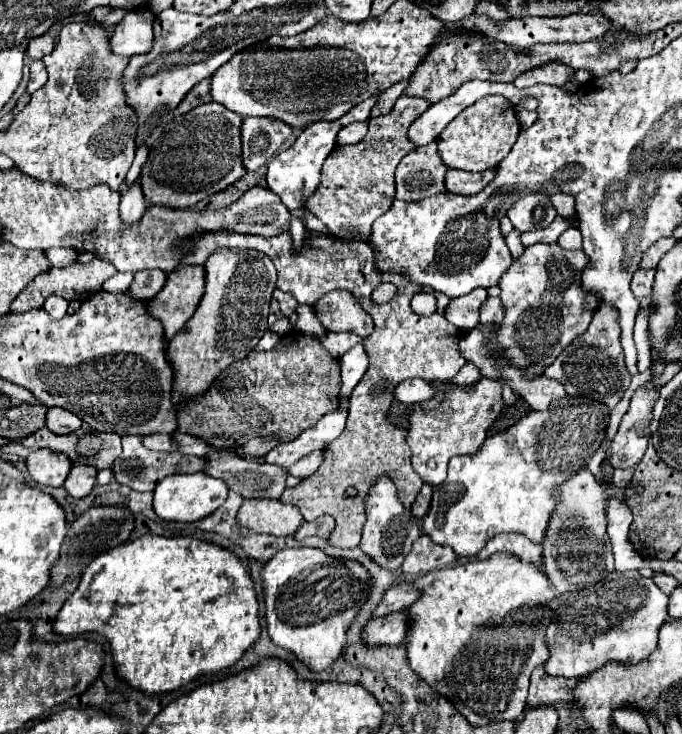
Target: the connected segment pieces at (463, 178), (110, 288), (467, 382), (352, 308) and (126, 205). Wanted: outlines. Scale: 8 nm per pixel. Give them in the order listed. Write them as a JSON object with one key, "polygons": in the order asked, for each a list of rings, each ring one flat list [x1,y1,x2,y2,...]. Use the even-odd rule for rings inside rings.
{"polygons":[[[448,169,446,173,446,189,456,195,476,195,480,193,494,177,494,169,488,169,484,173,468,173,460,169]],[[116,273,114,277,110,277,108,281,102,283,100,291,106,293,122,293,128,289,128,285,132,283,132,273]],[[466,363,458,373,456,373,456,377,450,381,452,385,458,385,458,387,472,387,472,385,476,385,478,381,480,381,480,371,478,371,478,367,476,365,472,365,472,363]],[[334,289,320,297,316,303,316,315,320,315,318,319,328,331,350,331,364,339,374,329,372,317,362,309,356,297,344,289]],[[138,181,130,185,130,189,122,195,120,199,120,217,122,217,122,223,124,225,132,225,134,221,138,223,142,219,146,211,146,201,144,201,144,195,140,193,140,185]]]}

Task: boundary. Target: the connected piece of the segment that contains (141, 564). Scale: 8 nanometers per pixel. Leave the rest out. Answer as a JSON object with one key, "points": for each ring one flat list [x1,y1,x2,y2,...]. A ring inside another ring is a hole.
{"points":[[144,535,118,545,92,561,76,591,62,605,52,629,58,635,92,631,104,635,112,649,116,675,146,695,176,691,196,675,218,673,234,665,260,635,256,593,244,563,234,553,192,537,158,535],[230,583,234,583,234,593,228,591]]}

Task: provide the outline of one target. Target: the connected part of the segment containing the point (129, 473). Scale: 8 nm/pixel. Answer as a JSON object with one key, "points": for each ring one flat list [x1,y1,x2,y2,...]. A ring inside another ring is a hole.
{"points":[[122,437,122,453,112,469,114,469,114,477,120,485,130,487,134,491,154,491,156,485,168,475,198,473,198,471,204,471,204,467,206,467,204,457,188,457,182,453,156,453,156,451,146,449,142,445,140,437]]}

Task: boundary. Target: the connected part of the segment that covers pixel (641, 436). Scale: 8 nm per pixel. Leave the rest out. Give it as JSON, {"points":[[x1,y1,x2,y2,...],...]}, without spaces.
{"points":[[650,383,640,387,630,403,628,413,622,417,622,423,608,447,608,463,614,469,628,469,640,463,644,449,650,443,648,421,652,417,652,405,656,403,656,393]]}

